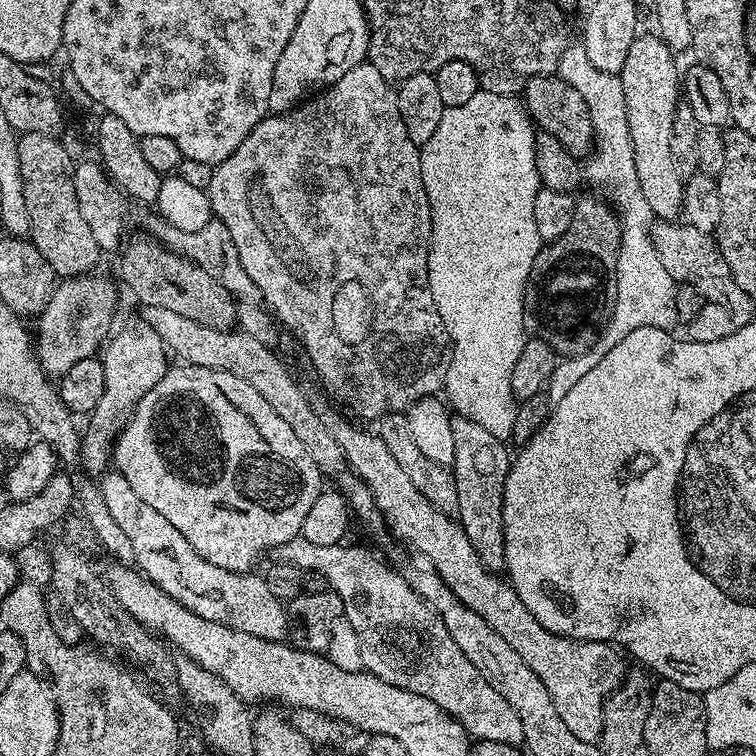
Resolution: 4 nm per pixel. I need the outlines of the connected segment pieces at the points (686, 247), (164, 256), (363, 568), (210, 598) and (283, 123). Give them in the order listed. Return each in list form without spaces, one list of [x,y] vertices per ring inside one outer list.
[[[661,220],[650,228],[652,245],[658,250],[658,258],[662,258],[662,266],[666,266],[666,274],[676,281],[677,285],[689,284],[702,294],[704,301],[717,303],[730,312],[737,325],[749,324],[754,318],[754,302],[742,286],[738,286],[726,258],[722,258],[720,248],[715,239],[707,232],[699,232],[688,227],[684,222]]]
[[[143,235],[134,237],[132,244],[125,243],[119,253],[120,276],[140,306],[174,310],[174,314],[182,314],[182,318],[190,318],[190,322],[198,322],[202,326],[218,330],[235,329],[238,324],[236,319],[238,304],[226,290],[226,286],[222,286],[218,278],[202,270],[202,266],[187,260],[177,252],[171,252],[155,236]]]
[[[301,534],[278,546],[274,556],[279,563],[315,570],[328,579],[329,589],[342,598],[344,619],[357,634],[363,671],[372,672],[414,694],[422,694],[422,698],[430,698],[434,706],[442,706],[446,714],[457,720],[469,737],[523,745],[522,718],[514,714],[514,706],[490,686],[474,662],[458,650],[458,642],[450,638],[450,630],[446,630],[438,613],[410,587],[399,571],[391,572],[364,548],[347,548],[346,545],[341,542],[334,546],[314,546],[314,542],[306,542]]]
[[[108,470],[99,477],[98,487],[102,498],[106,502],[106,507],[110,510],[110,515],[114,517],[114,522],[126,533],[126,538],[130,546],[134,549],[134,564],[139,571],[143,572],[149,580],[153,580],[170,598],[182,602],[194,614],[198,614],[207,620],[213,620],[219,624],[230,626],[234,630],[242,630],[246,634],[254,634],[254,638],[266,638],[267,640],[283,641],[289,635],[290,625],[285,605],[274,594],[270,594],[270,586],[266,586],[263,575],[253,574],[252,572],[231,572],[224,570],[222,566],[216,566],[214,562],[206,562],[158,510],[153,510],[134,494],[130,482],[122,478],[122,474],[115,470]]]
[[[367,62],[346,70],[338,82],[334,82],[319,94],[299,103],[289,112],[269,114],[264,121],[226,158],[212,170],[212,181],[206,189],[212,203],[212,214],[230,230],[230,238],[238,250],[242,270],[250,274],[259,299],[274,313],[281,325],[289,324],[300,331],[300,344],[308,355],[316,372],[328,383],[328,388],[353,412],[353,417],[379,421],[388,412],[404,412],[415,400],[424,396],[436,396],[443,389],[448,373],[450,341],[448,331],[434,306],[434,298],[428,289],[428,250],[432,242],[432,211],[422,182],[420,148],[406,134],[402,126],[402,114],[398,114],[396,88],[374,66]]]

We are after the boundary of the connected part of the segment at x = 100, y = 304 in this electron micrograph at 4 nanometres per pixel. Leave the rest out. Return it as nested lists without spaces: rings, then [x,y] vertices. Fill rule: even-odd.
[[[85,274],[61,279],[52,291],[50,302],[38,317],[40,333],[34,336],[34,356],[49,377],[59,378],[66,370],[70,370],[70,366],[74,366],[74,362],[82,362],[82,358],[96,356],[109,339],[108,327],[112,324],[112,311],[116,308],[116,292],[112,289],[110,281],[96,275]]]

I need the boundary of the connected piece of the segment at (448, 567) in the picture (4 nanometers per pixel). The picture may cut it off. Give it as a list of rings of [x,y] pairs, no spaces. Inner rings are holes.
[[[325,411],[322,419],[342,446],[347,467],[370,490],[383,523],[392,527],[398,539],[413,544],[416,547],[413,549],[419,555],[430,558],[442,582],[454,590],[457,598],[467,608],[474,610],[474,614],[482,614],[482,618],[486,618],[486,622],[494,626],[494,630],[498,630],[498,634],[502,634],[502,638],[506,638],[514,650],[518,650],[522,662],[526,662],[526,666],[530,666],[530,670],[542,678],[542,686],[550,690],[550,698],[554,698],[558,718],[566,722],[566,730],[570,730],[570,734],[575,734],[582,742],[596,744],[602,734],[604,702],[624,682],[625,657],[605,641],[571,640],[569,636],[559,636],[546,630],[546,626],[542,626],[542,622],[538,622],[538,618],[534,618],[534,614],[522,606],[522,598],[518,598],[511,583],[485,566],[478,550],[474,550],[470,538],[464,533],[459,519],[438,511],[429,500],[422,498],[414,482],[410,482],[410,477],[402,471],[402,466],[394,462],[394,454],[386,450],[386,442],[382,442],[379,435],[372,433],[371,436],[355,428],[351,419],[343,420],[332,412]]]

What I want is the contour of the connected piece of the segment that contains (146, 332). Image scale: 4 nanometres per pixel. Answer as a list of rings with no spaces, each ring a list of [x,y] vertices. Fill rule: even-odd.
[[[136,318],[133,324],[126,325],[115,336],[116,333],[107,341],[102,352],[106,390],[102,390],[102,399],[87,417],[88,433],[85,431],[80,437],[79,459],[82,467],[88,472],[96,472],[95,474],[103,473],[109,467],[116,438],[128,424],[133,408],[166,375],[170,367],[162,338],[158,338],[158,334],[154,334],[152,327],[145,324],[143,319]]]

